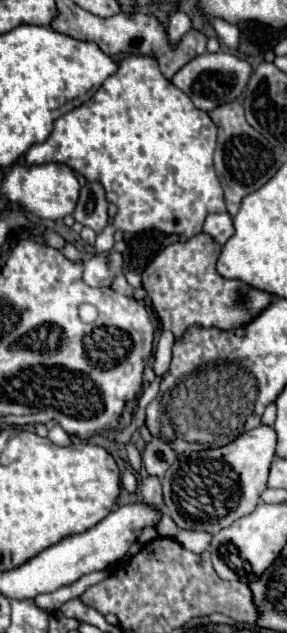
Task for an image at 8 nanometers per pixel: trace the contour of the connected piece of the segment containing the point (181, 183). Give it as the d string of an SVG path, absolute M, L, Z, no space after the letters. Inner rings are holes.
M130 55L130 57L126 57L120 63L118 71L104 81L104 85L96 91L96 95L90 101L86 101L84 105L80 105L80 107L64 113L62 117L58 117L54 121L54 129L52 129L50 137L46 141L42 141L42 143L32 145L32 149L26 153L24 159L26 159L26 167L42 165L42 163L64 163L72 171L76 171L82 177L86 177L88 181L102 183L102 187L106 189L106 199L118 207L118 213L114 217L114 229L120 229L124 233L142 233L142 231L152 229L152 231L160 231L160 233L166 233L166 235L170 235L170 233L184 235L186 233L186 237L194 237L196 233L202 231L204 219L210 213L222 213L222 211L226 211L224 191L222 191L220 179L218 179L218 175L214 171L214 161L212 161L214 149L216 149L216 125L212 125L210 115L204 113L204 111L200 111L200 109L196 109L186 93L182 93L168 79L162 77L162 73L160 73L158 63L156 63L154 57L148 57L148 55Z

